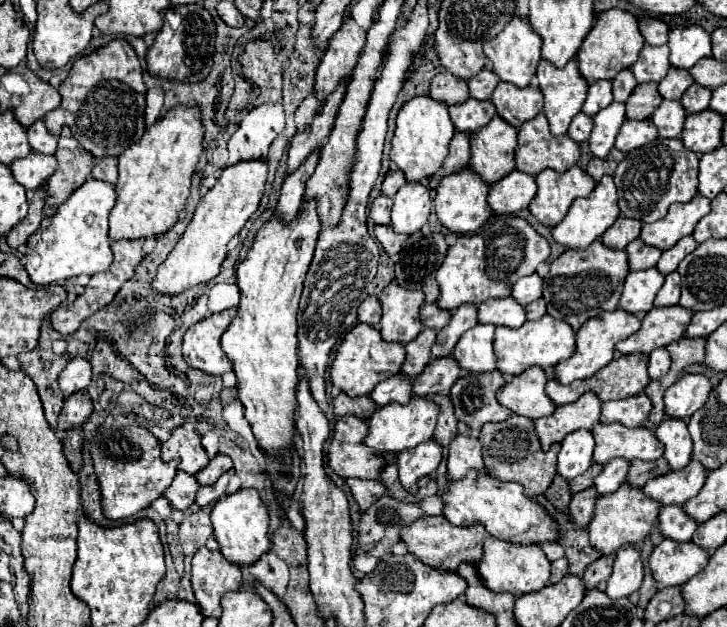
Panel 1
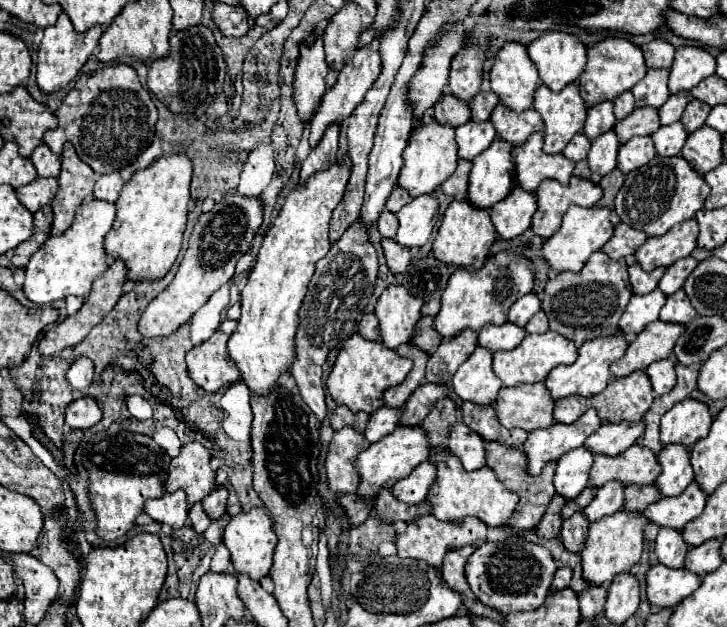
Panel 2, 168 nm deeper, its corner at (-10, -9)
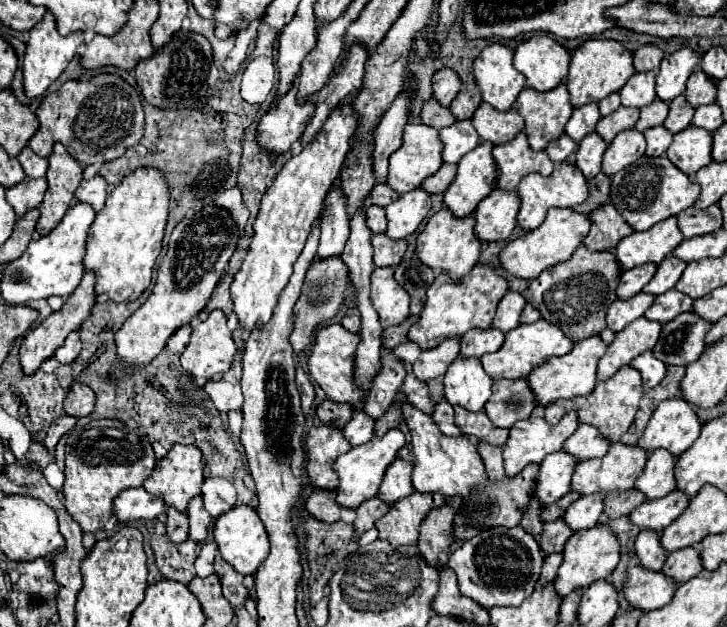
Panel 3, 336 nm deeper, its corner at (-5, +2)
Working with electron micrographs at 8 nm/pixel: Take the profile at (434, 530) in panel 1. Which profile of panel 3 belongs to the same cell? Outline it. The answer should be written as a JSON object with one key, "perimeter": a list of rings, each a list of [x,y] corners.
{"perimeter":[[[413,492],[411,496],[397,500],[389,508],[387,516],[379,518],[375,524],[379,530],[379,538],[387,540],[395,548],[415,544],[419,540],[421,524],[427,518],[427,514],[445,504],[447,500],[439,494],[419,496],[419,492]]]}

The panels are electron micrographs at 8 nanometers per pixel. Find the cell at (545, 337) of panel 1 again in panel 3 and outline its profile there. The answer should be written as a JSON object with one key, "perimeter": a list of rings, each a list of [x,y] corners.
{"perimeter":[[[537,320],[533,324],[519,324],[517,328],[507,332],[503,346],[497,352],[483,354],[481,364],[493,380],[499,380],[499,378],[527,378],[529,372],[535,366],[539,366],[545,358],[563,356],[563,354],[571,352],[571,348],[573,348],[573,342],[559,328],[555,328],[553,324],[549,324],[545,320]]]}

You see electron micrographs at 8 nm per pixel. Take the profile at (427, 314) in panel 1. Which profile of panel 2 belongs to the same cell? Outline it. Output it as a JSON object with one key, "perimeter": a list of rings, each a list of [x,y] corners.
{"perimeter":[[[422,317],[420,323],[416,323],[416,331],[414,331],[412,339],[410,339],[410,343],[414,347],[418,347],[422,351],[428,351],[428,353],[432,353],[442,341],[442,337],[434,331],[432,323],[434,323],[432,317]]]}

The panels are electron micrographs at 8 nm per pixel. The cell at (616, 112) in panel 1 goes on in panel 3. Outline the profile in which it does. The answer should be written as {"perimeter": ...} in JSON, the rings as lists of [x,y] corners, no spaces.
{"perimeter":[[[591,132],[589,136],[585,136],[579,142],[579,150],[577,150],[577,168],[583,170],[583,174],[591,180],[601,172],[601,162],[603,162],[603,154],[607,150],[607,142],[597,134]]]}

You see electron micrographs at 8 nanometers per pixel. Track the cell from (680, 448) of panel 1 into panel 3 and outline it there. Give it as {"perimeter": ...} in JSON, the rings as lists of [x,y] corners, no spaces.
{"perimeter":[[[657,448],[651,452],[645,470],[635,482],[635,488],[641,490],[649,500],[663,498],[675,490],[675,464],[677,456],[673,456],[665,448]]]}

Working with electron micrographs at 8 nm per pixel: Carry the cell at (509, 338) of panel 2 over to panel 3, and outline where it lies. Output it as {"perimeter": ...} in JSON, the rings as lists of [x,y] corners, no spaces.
{"perimeter":[[[473,328],[461,336],[461,354],[463,356],[483,356],[485,352],[495,352],[501,348],[505,334],[499,328]]]}

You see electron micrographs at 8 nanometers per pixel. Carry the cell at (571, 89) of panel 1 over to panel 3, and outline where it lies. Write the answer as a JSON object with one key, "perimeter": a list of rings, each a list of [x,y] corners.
{"perimeter":[[[561,82],[549,92],[525,88],[517,98],[517,110],[525,118],[525,134],[533,150],[545,150],[547,144],[565,132],[565,124],[575,110],[569,102],[569,90]]]}

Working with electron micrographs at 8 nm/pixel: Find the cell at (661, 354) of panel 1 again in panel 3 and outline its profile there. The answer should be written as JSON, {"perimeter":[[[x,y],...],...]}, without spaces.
{"perimeter":[[[645,352],[645,354],[637,356],[637,358],[631,362],[631,366],[641,372],[645,390],[655,388],[655,386],[665,378],[665,374],[667,374],[667,366],[665,366],[661,360],[657,360],[657,358],[653,356],[653,352]]]}

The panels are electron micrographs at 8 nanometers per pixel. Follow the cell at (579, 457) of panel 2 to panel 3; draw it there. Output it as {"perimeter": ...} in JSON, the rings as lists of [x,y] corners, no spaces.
{"perimeter":[[[565,450],[551,452],[543,462],[537,476],[535,496],[543,504],[557,502],[563,494],[571,490],[571,476],[577,466],[577,458]]]}

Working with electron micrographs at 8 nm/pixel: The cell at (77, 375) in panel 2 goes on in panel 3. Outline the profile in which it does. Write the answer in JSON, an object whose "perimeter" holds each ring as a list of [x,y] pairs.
{"perimeter":[[[71,332],[71,334],[67,336],[67,340],[63,342],[63,346],[61,346],[61,348],[57,348],[55,358],[59,360],[59,364],[69,366],[69,364],[73,364],[73,360],[79,356],[79,352],[81,352],[79,332]]]}

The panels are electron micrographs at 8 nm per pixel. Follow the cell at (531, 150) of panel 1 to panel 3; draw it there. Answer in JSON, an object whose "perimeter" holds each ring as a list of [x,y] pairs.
{"perimeter":[[[519,132],[507,144],[495,146],[493,156],[499,168],[497,186],[503,190],[515,190],[519,182],[531,172],[539,172],[543,176],[549,176],[553,172],[553,162],[547,152],[535,152],[527,142],[525,132]]]}

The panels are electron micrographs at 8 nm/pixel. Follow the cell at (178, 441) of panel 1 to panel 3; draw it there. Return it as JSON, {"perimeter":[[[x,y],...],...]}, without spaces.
{"perimeter":[[[175,444],[163,460],[155,466],[155,472],[143,482],[143,488],[155,496],[163,496],[165,504],[175,506],[177,510],[185,510],[189,500],[197,494],[201,494],[203,486],[203,454],[197,446],[185,446],[185,444]]]}

